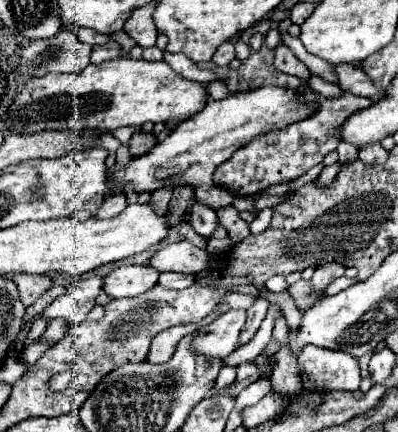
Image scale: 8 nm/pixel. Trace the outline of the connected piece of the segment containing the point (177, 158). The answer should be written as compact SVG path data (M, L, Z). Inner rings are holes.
M260 87L248 93L232 93L222 101L210 101L206 109L202 109L202 113L194 115L194 119L178 123L178 127L162 143L152 147L146 155L132 159L126 167L114 165L112 177L116 183L134 181L136 191L140 193L140 191L156 191L168 185L172 175L178 173L186 183L193 186L198 201L218 210L232 204L234 197L229 191L213 186L212 177L216 167L228 161L238 147L246 145L256 135L262 135L270 129L280 129L284 125L290 125L292 121L300 121L310 111L312 105L298 101L298 91L282 87ZM186 147L200 149L188 151Z

